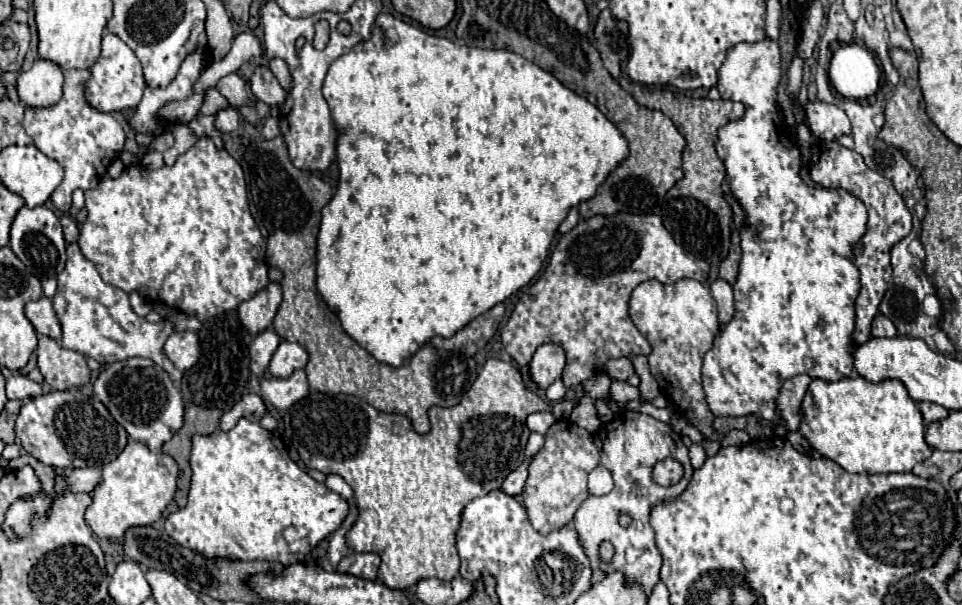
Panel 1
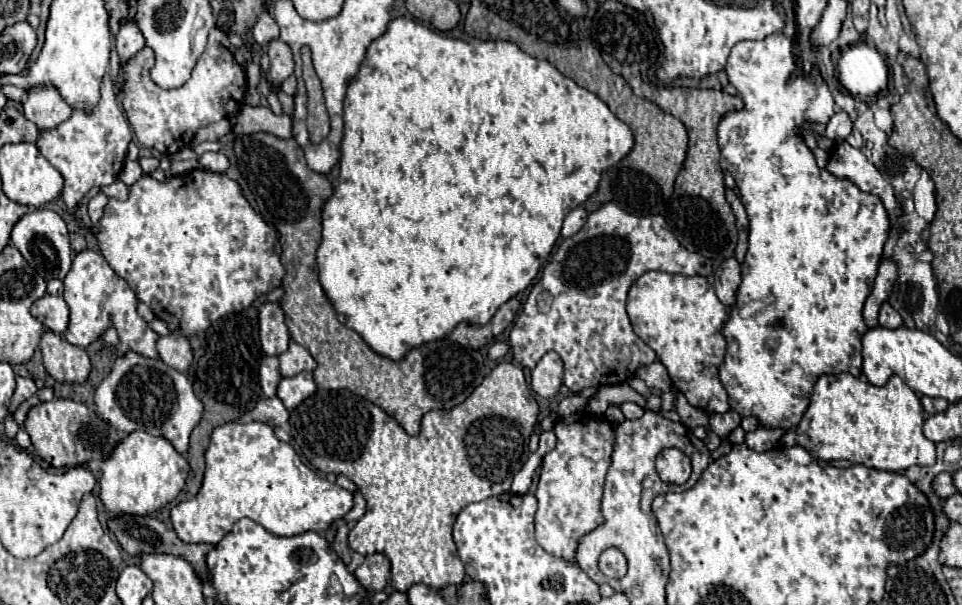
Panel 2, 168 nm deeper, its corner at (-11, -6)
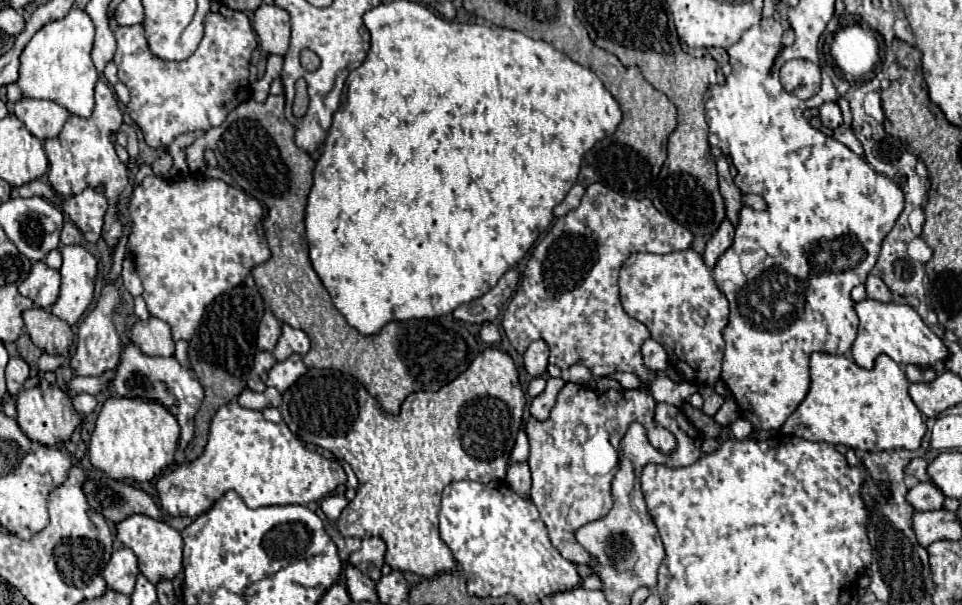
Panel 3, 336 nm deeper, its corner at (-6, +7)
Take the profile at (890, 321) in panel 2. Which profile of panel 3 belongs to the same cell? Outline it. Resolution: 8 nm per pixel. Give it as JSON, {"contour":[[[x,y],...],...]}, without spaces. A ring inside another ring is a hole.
{"contour":[[[870,274],[866,280],[866,296],[880,300],[880,302],[892,302],[892,294],[888,290],[888,286],[882,282],[882,278]]]}

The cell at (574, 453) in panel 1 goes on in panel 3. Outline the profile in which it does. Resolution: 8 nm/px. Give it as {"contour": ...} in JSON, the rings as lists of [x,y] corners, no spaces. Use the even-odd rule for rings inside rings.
{"contour":[[[566,382],[556,398],[554,408],[550,410],[550,418],[538,422],[534,416],[530,416],[524,422],[524,432],[530,440],[528,466],[532,472],[532,502],[536,504],[544,524],[548,526],[552,544],[566,560],[574,564],[586,564],[590,560],[588,552],[574,540],[574,532],[580,526],[606,516],[612,506],[612,474],[590,476],[586,474],[582,464],[582,444],[588,440],[590,422],[602,422],[606,430],[612,432],[612,438],[618,442],[618,448],[629,425],[640,422],[646,426],[648,438],[656,440],[656,448],[660,448],[662,452],[672,452],[676,440],[668,430],[654,424],[654,406],[656,402],[646,390],[620,388],[598,394],[596,390],[586,388],[584,384]]]}

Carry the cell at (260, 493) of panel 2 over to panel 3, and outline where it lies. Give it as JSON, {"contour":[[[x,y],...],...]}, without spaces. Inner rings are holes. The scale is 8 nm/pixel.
{"contour":[[[230,402],[224,404],[212,418],[204,452],[196,460],[164,472],[156,482],[156,490],[164,512],[170,516],[188,514],[190,518],[196,518],[228,490],[236,490],[240,498],[244,498],[246,506],[258,508],[272,504],[316,502],[332,494],[344,482],[344,468],[336,460],[328,460],[306,448],[284,422],[268,422],[258,410]]]}

